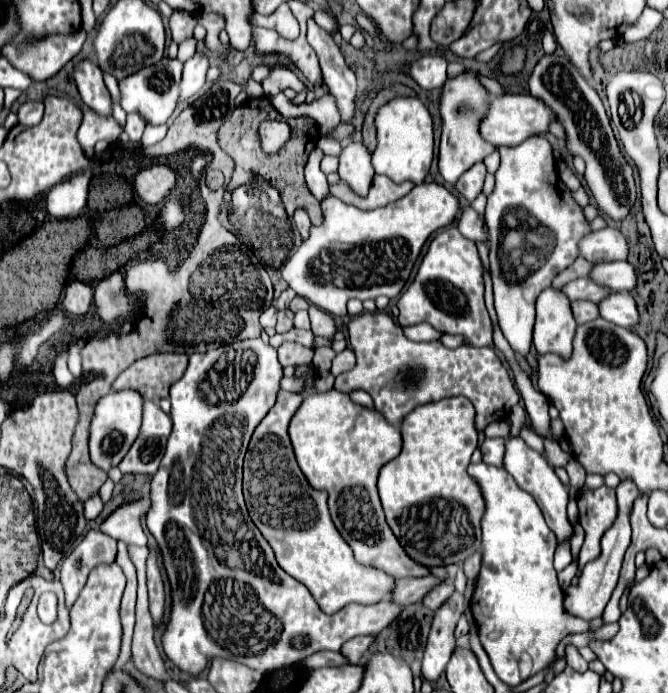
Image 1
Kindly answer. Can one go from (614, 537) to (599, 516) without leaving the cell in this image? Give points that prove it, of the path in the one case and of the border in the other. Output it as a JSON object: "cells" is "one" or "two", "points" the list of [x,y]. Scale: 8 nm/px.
{"cells":"two","points":[[581,569],[600,556],[601,538],[611,528],[616,517],[619,515],[616,490]]}

